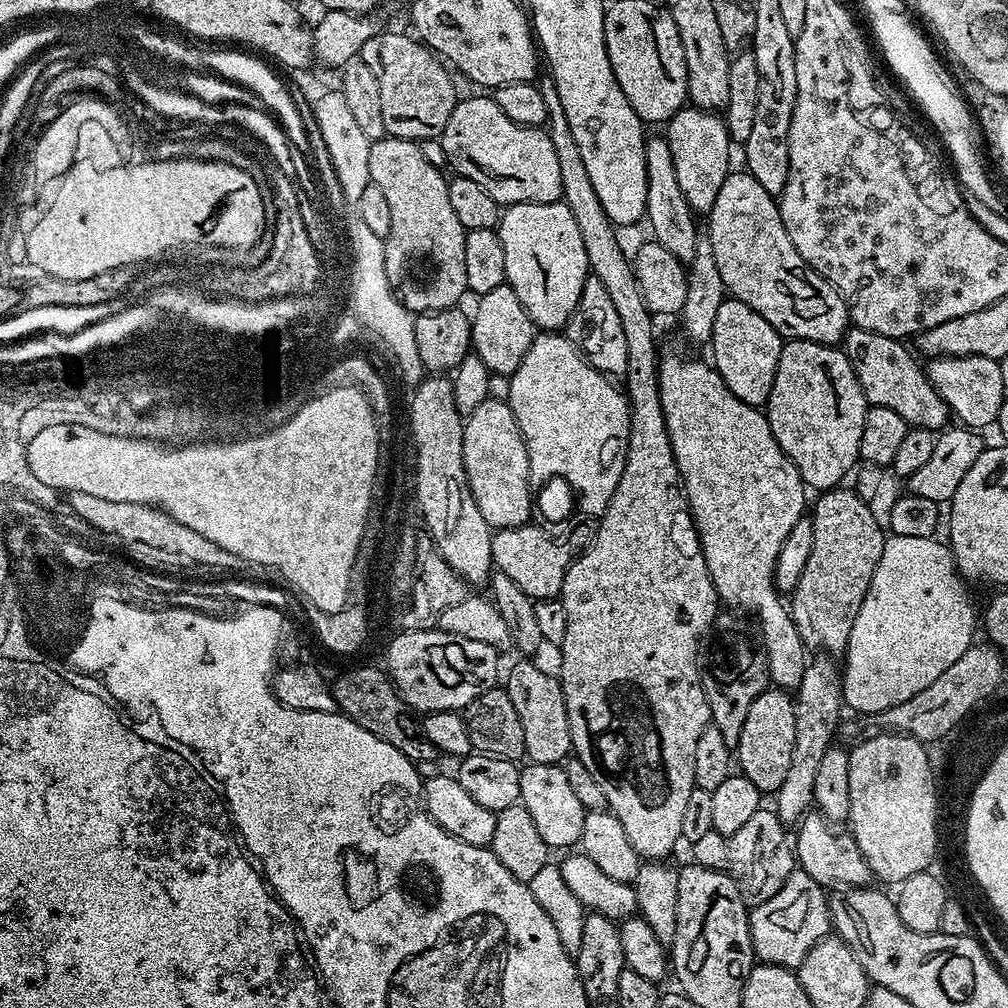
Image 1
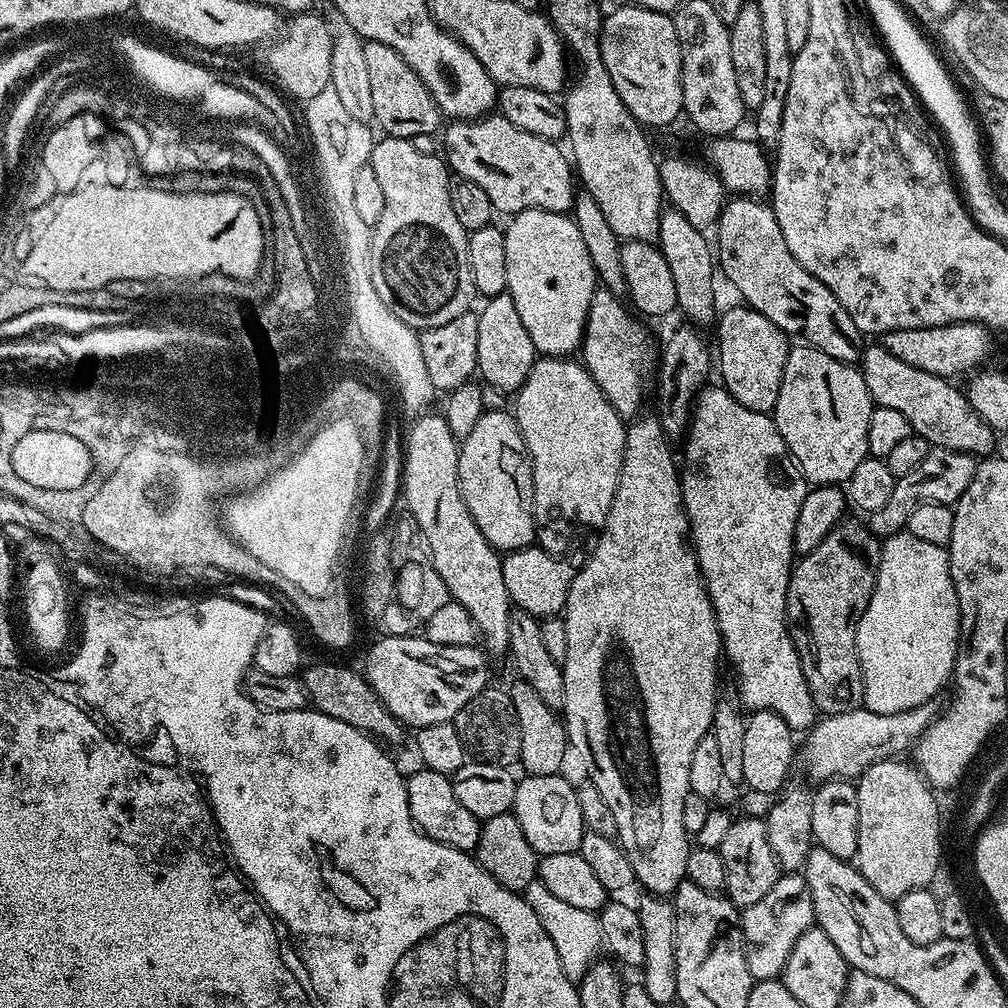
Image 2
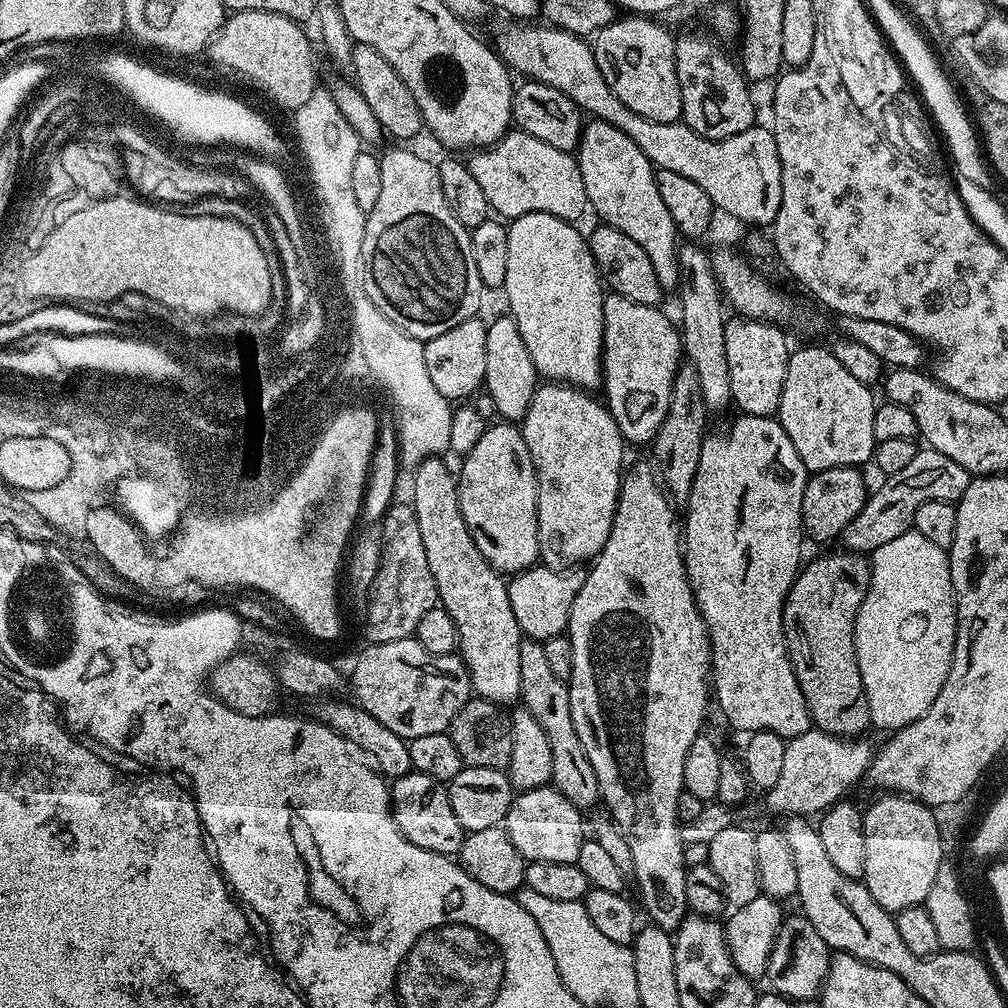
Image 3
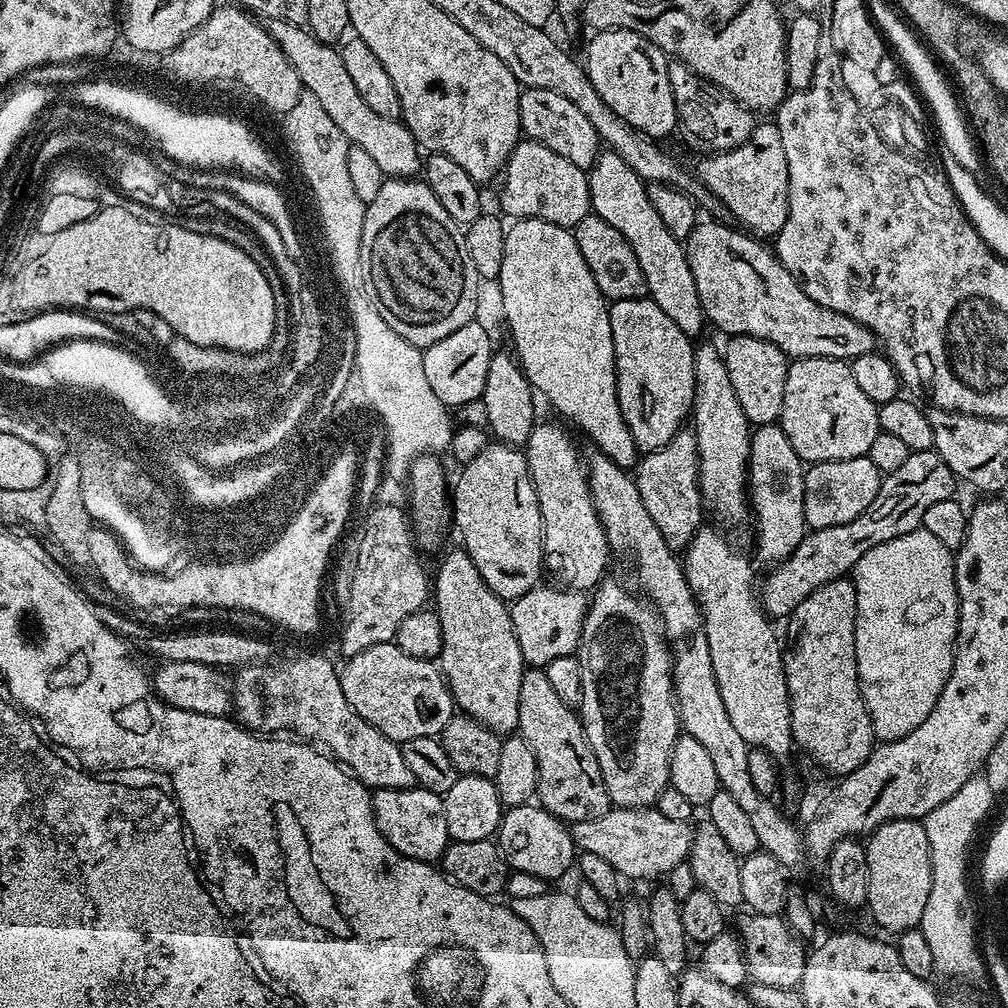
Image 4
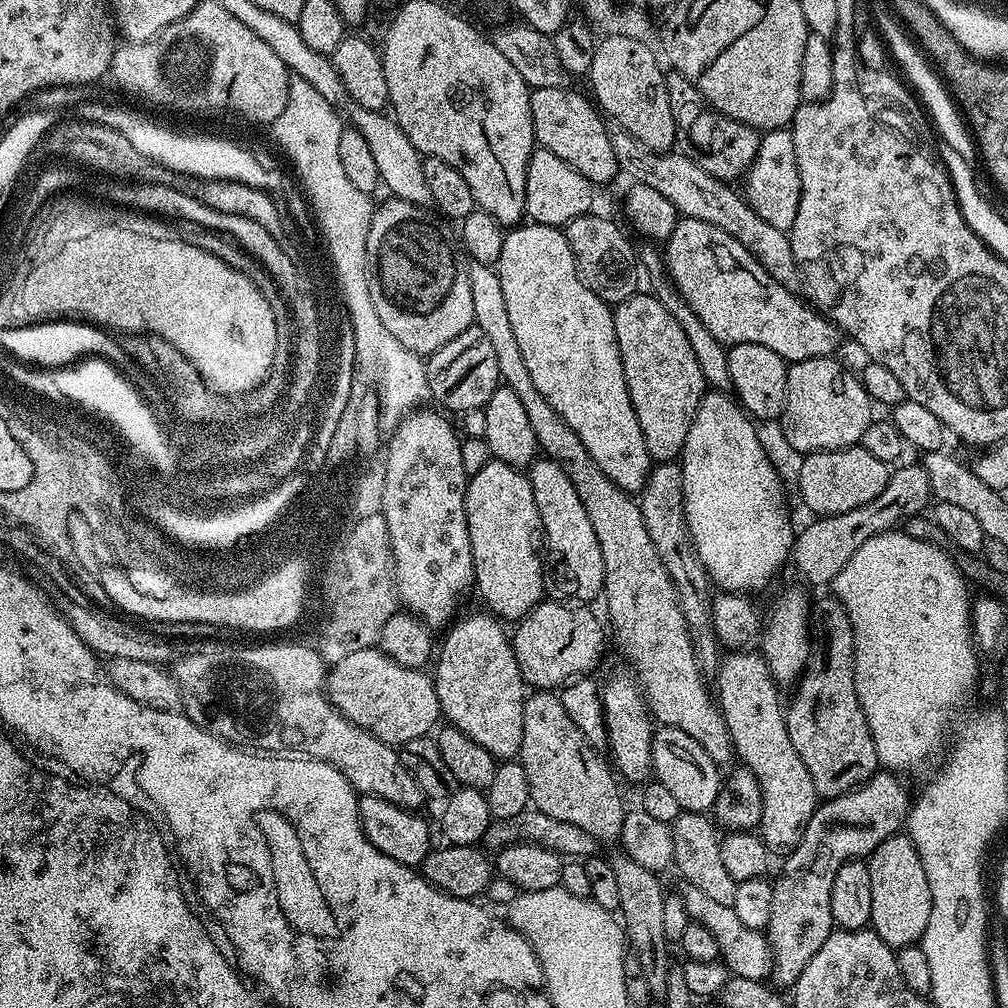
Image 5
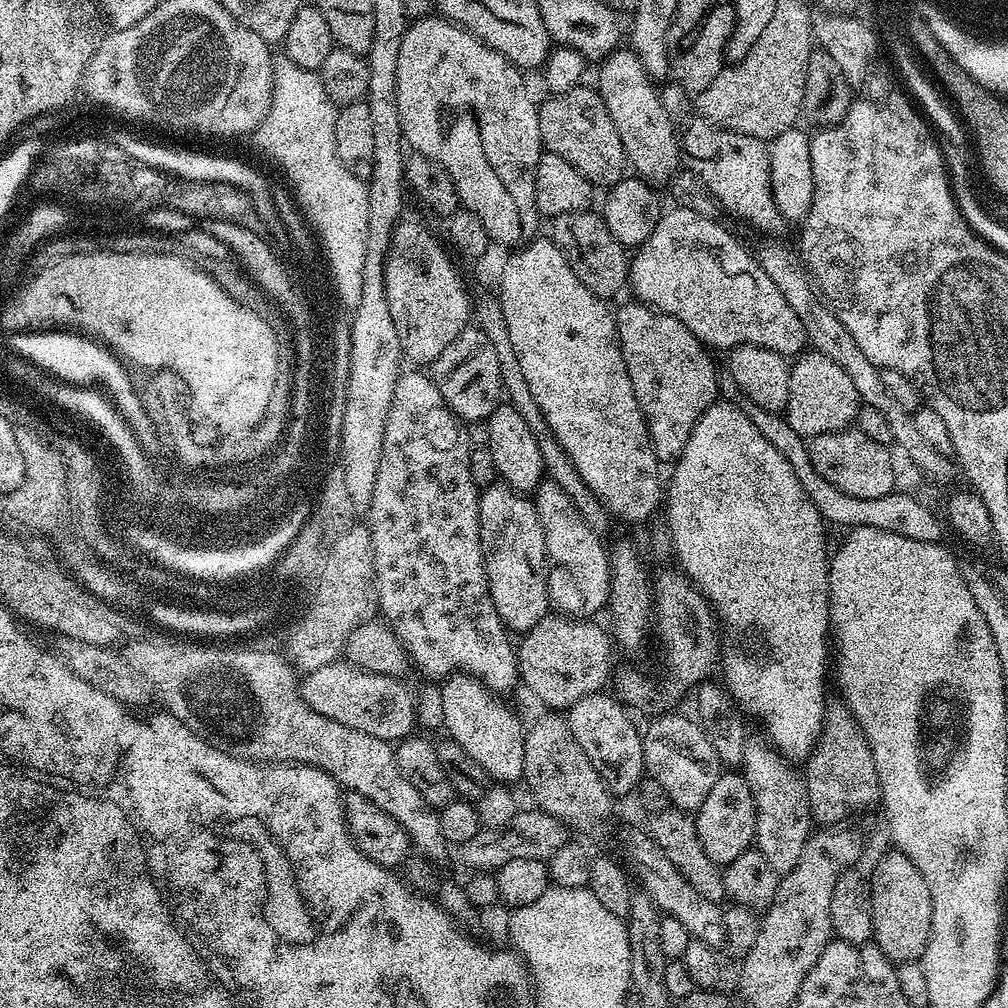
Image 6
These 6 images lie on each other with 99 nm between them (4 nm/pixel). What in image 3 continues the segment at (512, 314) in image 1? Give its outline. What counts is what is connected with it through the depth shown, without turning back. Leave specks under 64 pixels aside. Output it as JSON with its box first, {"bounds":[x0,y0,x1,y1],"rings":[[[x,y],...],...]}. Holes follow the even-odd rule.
{"bounds":[483,314,538,422],"rings":[[[503,314],[497,320],[489,319],[486,330],[486,374],[483,391],[494,398],[497,417],[508,422],[523,421],[528,413],[530,402],[538,387],[538,373],[534,362],[530,362],[530,353],[518,334],[518,326],[511,314]]]}

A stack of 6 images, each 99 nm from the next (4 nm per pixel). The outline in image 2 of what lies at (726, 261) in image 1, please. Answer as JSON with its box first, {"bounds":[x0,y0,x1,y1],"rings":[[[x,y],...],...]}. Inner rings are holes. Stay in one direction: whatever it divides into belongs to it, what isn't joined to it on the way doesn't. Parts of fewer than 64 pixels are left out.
{"bounds":[714,196,862,365],"rings":[[[736,196],[725,203],[720,221],[714,229],[714,248],[718,253],[718,268],[724,271],[724,276],[736,287],[736,292],[741,296],[747,307],[753,308],[758,314],[770,318],[789,337],[804,336],[805,345],[822,350],[830,354],[843,364],[855,365],[859,361],[862,351],[862,333],[858,326],[854,326],[854,318],[846,314],[846,306],[810,274],[810,270],[802,267],[798,258],[790,254],[790,246],[786,246],[786,238],[782,238],[782,230],[778,230],[778,218],[774,218],[771,203],[751,196]]]}

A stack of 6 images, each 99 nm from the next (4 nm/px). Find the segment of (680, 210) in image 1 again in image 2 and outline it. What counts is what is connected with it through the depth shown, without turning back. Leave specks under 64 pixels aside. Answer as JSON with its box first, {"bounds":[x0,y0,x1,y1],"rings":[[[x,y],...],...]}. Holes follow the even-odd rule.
{"bounds":[658,206,717,326],"rings":[[[668,206],[660,214],[660,234],[658,247],[660,253],[670,265],[670,274],[674,277],[676,291],[676,307],[682,313],[683,319],[693,326],[711,325],[717,319],[716,292],[712,289],[712,268],[714,272],[714,248],[703,231],[690,222],[678,210]]]}

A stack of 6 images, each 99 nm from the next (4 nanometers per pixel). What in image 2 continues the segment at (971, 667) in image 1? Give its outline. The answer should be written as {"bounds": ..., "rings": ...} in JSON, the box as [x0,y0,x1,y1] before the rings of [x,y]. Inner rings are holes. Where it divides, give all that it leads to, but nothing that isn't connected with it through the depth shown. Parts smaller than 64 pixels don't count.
{"bounds":[802,699,938,782],"rings":[[[933,699],[898,714],[874,714],[869,708],[861,706],[846,714],[824,716],[812,725],[806,736],[808,741],[802,744],[804,768],[815,782],[859,778],[874,762],[891,760],[907,753],[937,715],[938,704]]]}

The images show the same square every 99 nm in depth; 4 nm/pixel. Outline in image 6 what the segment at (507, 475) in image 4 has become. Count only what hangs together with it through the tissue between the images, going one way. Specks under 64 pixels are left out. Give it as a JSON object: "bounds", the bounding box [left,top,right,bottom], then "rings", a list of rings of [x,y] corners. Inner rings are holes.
{"bounds":[478,482,550,633],"rings":[[[503,482],[491,484],[480,492],[478,526],[488,593],[494,602],[494,610],[498,610],[498,618],[502,618],[509,633],[528,632],[550,612],[550,565],[536,505],[527,495],[514,491]]]}

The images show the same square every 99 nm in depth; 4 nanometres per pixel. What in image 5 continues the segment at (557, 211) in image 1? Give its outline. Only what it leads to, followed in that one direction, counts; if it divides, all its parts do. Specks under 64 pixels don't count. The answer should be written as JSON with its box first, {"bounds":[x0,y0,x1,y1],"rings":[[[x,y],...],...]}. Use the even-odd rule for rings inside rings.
{"bounds":[498,222,654,494],"rings":[[[531,222],[509,227],[504,233],[498,271],[510,327],[522,350],[530,378],[534,386],[538,386],[538,394],[542,394],[542,398],[558,410],[562,422],[582,438],[582,446],[586,446],[590,458],[598,462],[610,482],[629,494],[643,492],[654,461],[646,450],[646,438],[642,438],[642,426],[638,426],[638,414],[634,414],[630,402],[630,390],[622,370],[622,354],[614,334],[612,308],[582,282],[570,242],[566,242],[563,231]]]}

